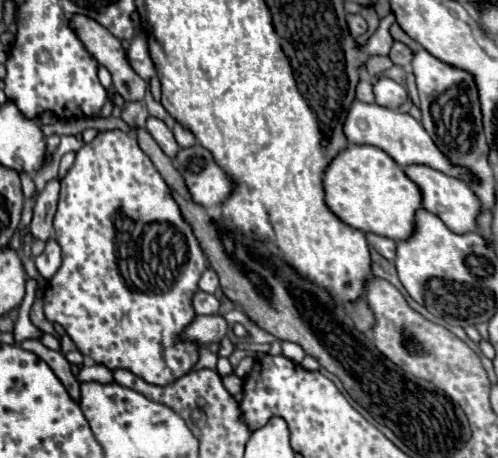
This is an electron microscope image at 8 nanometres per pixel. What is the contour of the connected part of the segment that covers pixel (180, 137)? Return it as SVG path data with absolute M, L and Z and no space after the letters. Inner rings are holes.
M178 123L174 125L172 133L174 133L174 137L176 137L176 141L178 141L178 145L180 145L180 147L192 147L192 145L196 143L194 135L192 135L188 129L184 129L182 125L178 125Z

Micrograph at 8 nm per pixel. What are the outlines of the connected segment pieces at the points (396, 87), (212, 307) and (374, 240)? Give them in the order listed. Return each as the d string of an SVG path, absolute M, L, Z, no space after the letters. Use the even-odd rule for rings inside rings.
M380 77L374 83L374 97L376 103L388 109L398 109L404 101L406 101L406 91L400 83L388 79L388 77Z
M198 291L194 295L194 311L196 315L216 315L220 309L220 301L204 291Z
M368 233L366 235L366 241L370 247L374 247L382 257L386 257L388 261L394 261L394 255L396 255L396 245L392 239L388 237L382 237L382 235L374 235L374 233Z

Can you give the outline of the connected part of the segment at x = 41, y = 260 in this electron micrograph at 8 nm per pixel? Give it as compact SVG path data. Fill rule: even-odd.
M48 239L44 253L40 257L36 257L36 267L38 267L40 275L44 279L50 279L56 273L56 269L60 267L60 261L62 261L62 257L60 257L58 243L54 239Z

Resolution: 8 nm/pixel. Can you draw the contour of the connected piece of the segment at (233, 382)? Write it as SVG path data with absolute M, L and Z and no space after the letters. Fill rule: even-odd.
M234 373L222 377L222 382L226 390L233 396L241 392L244 385L244 381Z

